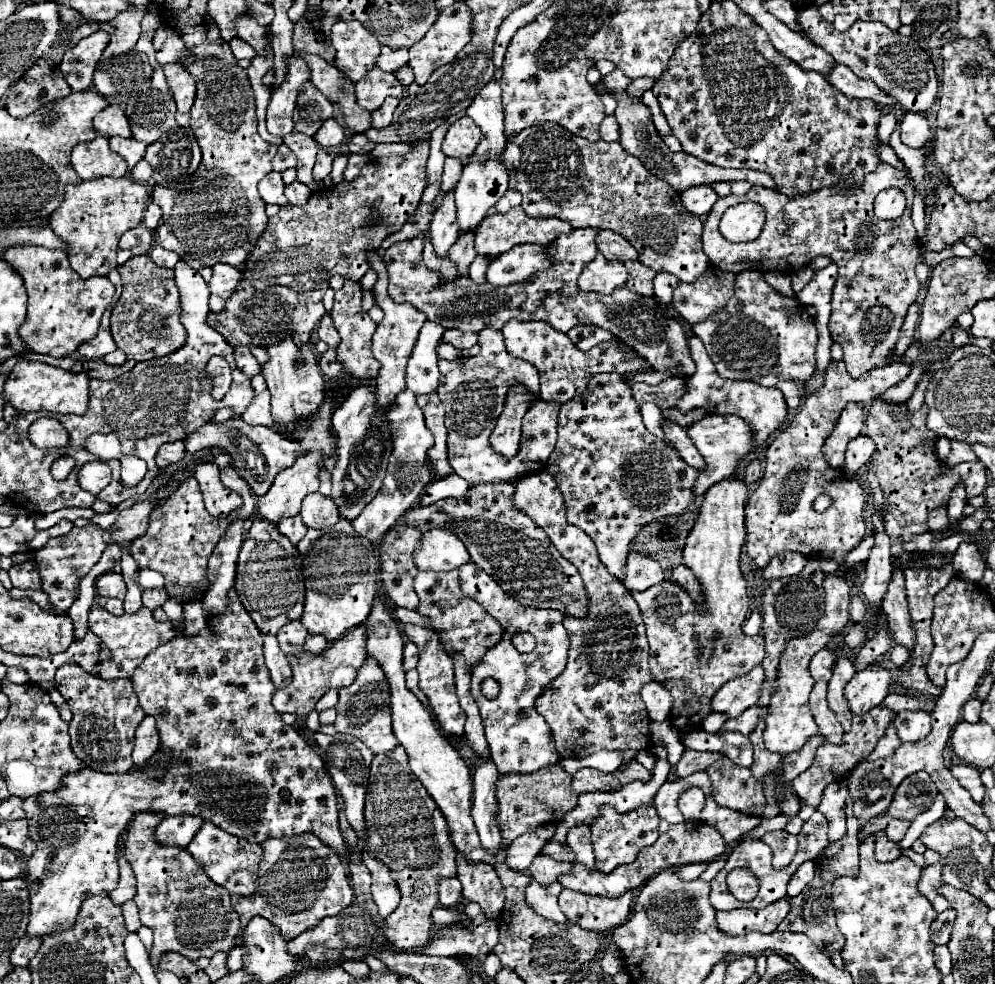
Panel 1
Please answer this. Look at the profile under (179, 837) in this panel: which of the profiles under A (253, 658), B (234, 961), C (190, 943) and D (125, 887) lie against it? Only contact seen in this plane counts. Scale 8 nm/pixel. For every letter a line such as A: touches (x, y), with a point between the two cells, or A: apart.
A: touches (186, 813)
B: apart
C: touches (161, 842)
D: apart

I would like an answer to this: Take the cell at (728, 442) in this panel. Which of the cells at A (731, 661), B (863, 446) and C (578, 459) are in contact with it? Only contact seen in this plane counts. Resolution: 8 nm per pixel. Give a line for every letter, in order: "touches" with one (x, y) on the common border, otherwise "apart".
A: touches (718, 481)
B: apart
C: touches (694, 485)

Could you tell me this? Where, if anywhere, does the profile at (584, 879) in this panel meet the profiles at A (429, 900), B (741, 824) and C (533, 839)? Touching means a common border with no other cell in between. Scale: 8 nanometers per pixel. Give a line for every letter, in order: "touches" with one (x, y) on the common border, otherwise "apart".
A: apart
B: touches (715, 829)
C: apart

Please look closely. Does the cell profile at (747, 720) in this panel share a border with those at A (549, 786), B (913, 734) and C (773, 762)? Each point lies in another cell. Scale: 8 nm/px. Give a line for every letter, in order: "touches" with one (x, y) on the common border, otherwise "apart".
A: apart
B: apart
C: touches (755, 727)

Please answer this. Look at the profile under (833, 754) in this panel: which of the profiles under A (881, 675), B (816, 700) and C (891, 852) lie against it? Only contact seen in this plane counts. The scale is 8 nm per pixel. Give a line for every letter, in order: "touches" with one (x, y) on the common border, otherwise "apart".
A: touches (866, 711)
B: touches (834, 743)
C: apart

